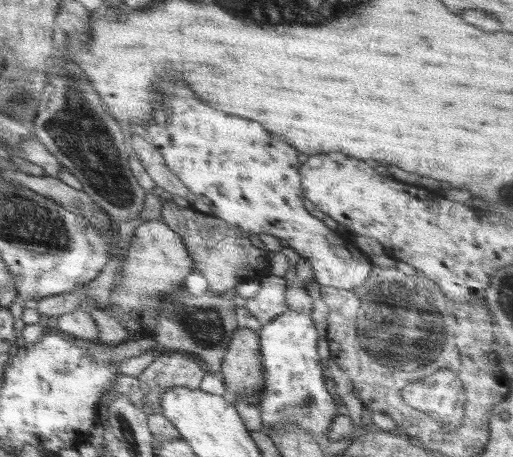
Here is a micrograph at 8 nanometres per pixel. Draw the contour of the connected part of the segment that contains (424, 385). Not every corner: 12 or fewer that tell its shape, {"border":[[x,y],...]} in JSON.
{"border":[[451,370],[402,388],[402,400],[449,428],[465,392]]}

